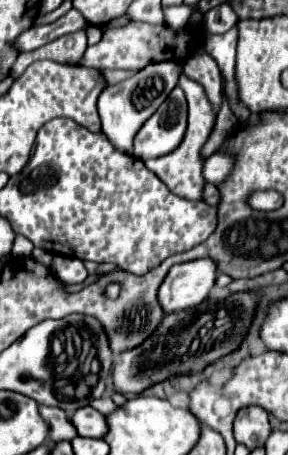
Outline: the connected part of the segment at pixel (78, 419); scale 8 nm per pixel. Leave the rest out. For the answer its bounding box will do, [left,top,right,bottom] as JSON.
[72,407,108,439]

